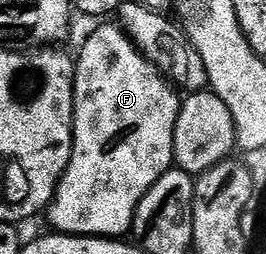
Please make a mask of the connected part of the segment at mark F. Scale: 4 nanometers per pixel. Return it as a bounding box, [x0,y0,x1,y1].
[46,24,182,238]

